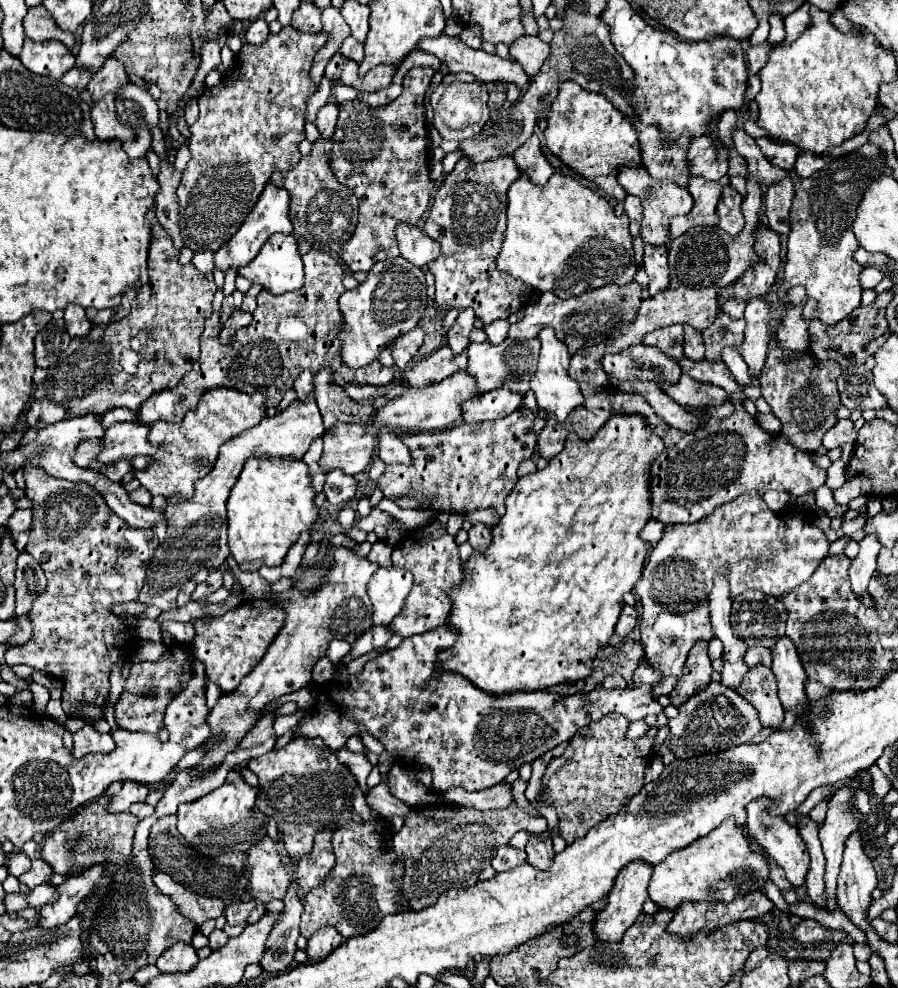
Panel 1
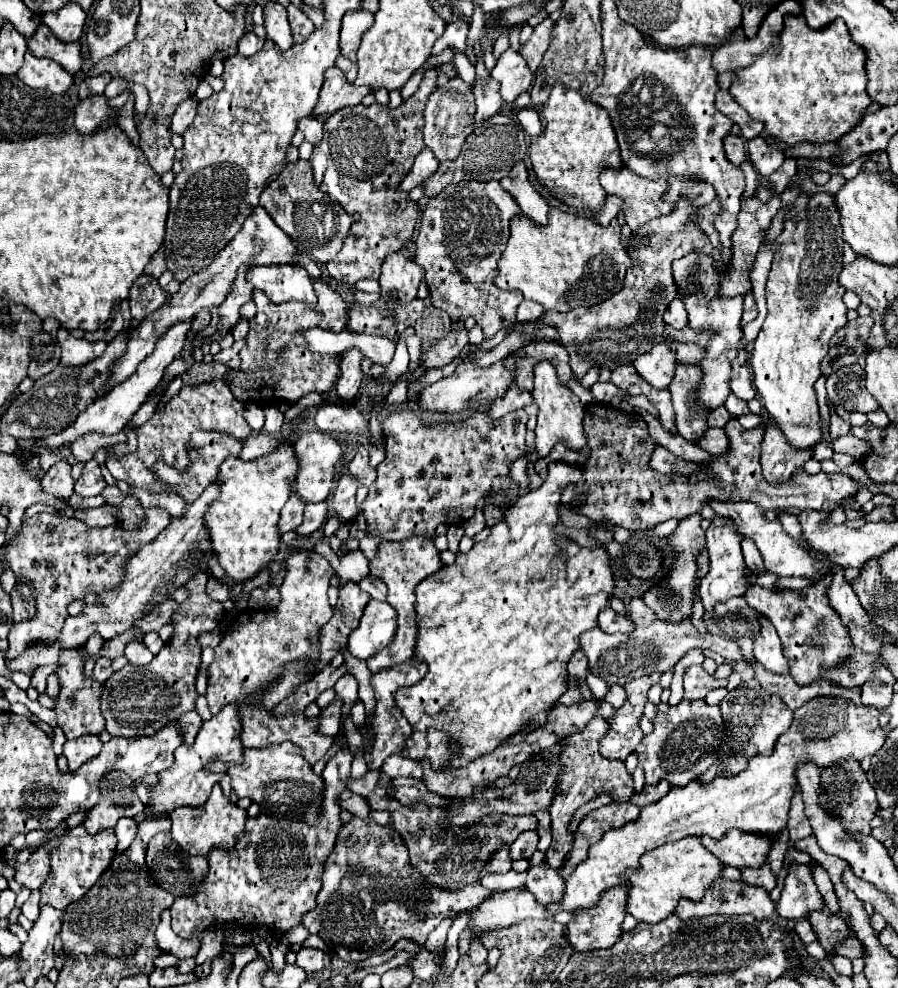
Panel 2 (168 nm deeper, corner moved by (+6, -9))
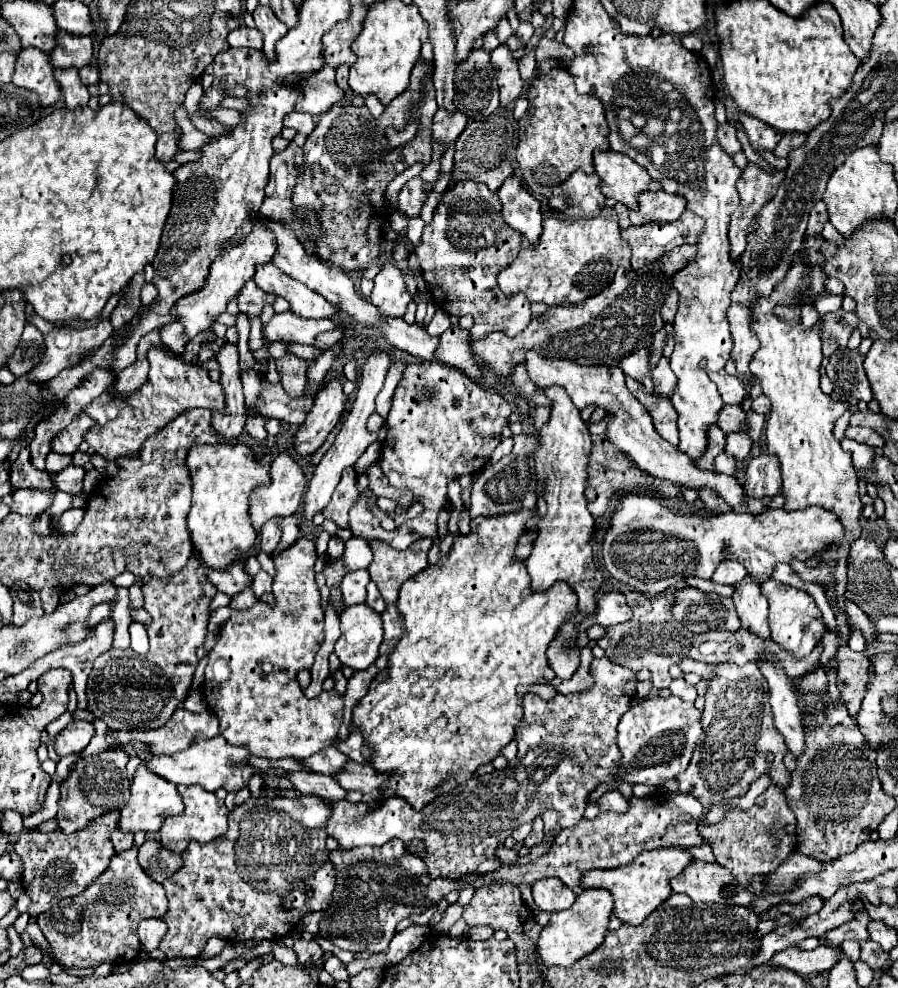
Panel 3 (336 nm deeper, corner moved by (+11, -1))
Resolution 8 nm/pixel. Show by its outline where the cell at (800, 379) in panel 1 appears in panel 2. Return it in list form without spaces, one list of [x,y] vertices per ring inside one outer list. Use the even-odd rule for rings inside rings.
[[[770,421],[766,423],[762,443],[762,471],[768,483],[778,485],[786,481],[808,459],[812,459],[812,451],[794,451],[794,447],[782,439],[782,431],[778,431]]]

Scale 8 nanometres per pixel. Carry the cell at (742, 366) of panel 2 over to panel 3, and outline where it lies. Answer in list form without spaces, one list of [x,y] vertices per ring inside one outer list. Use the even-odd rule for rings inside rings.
[[[725,371],[711,373],[709,377],[719,387],[719,393],[723,397],[725,405],[741,405],[741,401],[745,399],[745,385],[739,377],[731,377]]]

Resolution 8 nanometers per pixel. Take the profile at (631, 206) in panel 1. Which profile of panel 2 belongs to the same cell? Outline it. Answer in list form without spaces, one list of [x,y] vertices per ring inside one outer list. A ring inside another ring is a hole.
[[[608,195],[606,199],[606,205],[598,211],[598,223],[600,225],[608,225],[620,211],[622,211],[622,199],[616,197],[616,195]]]

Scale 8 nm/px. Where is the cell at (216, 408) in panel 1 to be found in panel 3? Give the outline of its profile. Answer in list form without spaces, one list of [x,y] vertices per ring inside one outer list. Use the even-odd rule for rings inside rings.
[[[151,347],[147,353],[147,361],[151,365],[151,375],[137,391],[137,395],[129,395],[129,399],[113,399],[109,391],[113,391],[113,385],[107,387],[93,403],[85,409],[85,413],[95,419],[95,425],[87,431],[85,441],[91,445],[91,449],[99,455],[103,455],[109,461],[115,461],[119,457],[135,455],[139,453],[139,447],[143,441],[163,429],[167,423],[171,423],[177,415],[183,411],[205,407],[211,411],[223,411],[225,409],[225,395],[219,383],[213,383],[205,369],[199,365],[191,365],[181,361],[179,355],[169,353],[167,349]]]

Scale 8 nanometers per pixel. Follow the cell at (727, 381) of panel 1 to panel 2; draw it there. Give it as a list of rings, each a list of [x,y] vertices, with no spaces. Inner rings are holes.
[[[730,395],[730,397],[726,399],[726,409],[728,409],[732,415],[736,415],[736,417],[748,413],[748,405],[746,405],[746,401],[742,401],[742,399],[734,397],[734,395]]]

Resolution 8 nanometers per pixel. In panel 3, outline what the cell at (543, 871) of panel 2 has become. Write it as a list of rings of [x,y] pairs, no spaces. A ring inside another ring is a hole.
[[[549,877],[533,883],[533,899],[541,911],[557,913],[569,909],[575,903],[575,893],[565,883],[561,883],[561,879]]]

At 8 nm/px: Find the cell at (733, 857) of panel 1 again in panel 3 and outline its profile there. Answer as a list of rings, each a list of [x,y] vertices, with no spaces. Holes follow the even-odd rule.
[[[667,847],[667,849],[653,849],[637,855],[633,863],[617,869],[593,869],[587,871],[581,877],[583,889],[607,889],[613,895],[615,907],[613,913],[621,923],[627,925],[641,925],[645,917],[655,911],[667,897],[669,897],[669,879],[677,877],[689,863],[691,855],[685,849],[679,847]]]

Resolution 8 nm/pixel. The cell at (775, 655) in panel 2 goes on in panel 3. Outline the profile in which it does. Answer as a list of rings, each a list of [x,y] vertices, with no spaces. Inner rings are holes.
[[[749,575],[735,583],[735,591],[731,595],[739,619],[743,627],[761,635],[761,639],[769,639],[769,625],[767,625],[767,599],[761,595],[759,583]]]

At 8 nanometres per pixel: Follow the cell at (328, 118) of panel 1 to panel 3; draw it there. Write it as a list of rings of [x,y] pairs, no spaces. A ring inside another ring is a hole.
[[[291,111],[291,113],[283,119],[283,125],[285,125],[285,127],[291,127],[291,129],[295,129],[295,131],[299,131],[299,133],[305,133],[305,135],[309,135],[309,133],[313,131],[313,127],[315,127],[313,117],[311,117],[309,113],[299,113],[299,111]]]

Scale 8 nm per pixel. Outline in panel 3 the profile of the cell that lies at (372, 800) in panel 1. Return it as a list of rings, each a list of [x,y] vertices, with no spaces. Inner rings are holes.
[[[291,771],[291,773],[285,773],[289,775],[289,781],[293,783],[293,789],[299,791],[299,793],[307,793],[307,795],[317,795],[321,799],[327,799],[327,801],[339,801],[339,799],[345,799],[345,789],[333,781],[329,775],[317,775],[317,773],[305,773],[305,771]]]

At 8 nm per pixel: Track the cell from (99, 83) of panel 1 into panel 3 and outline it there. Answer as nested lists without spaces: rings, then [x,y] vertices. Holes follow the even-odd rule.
[[[83,67],[79,69],[79,77],[83,81],[83,85],[93,85],[93,83],[99,83],[99,71],[95,67]]]

